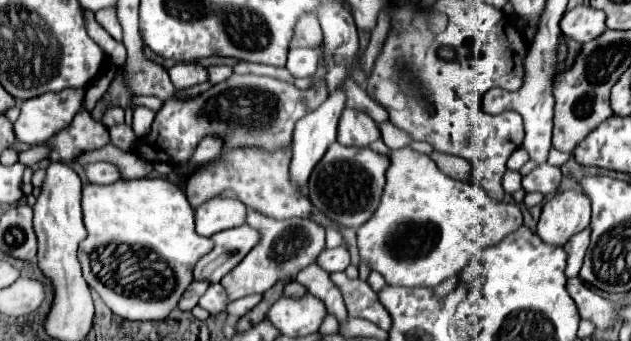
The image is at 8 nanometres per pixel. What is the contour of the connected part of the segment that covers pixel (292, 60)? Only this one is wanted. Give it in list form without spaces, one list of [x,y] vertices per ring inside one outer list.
[[[293,48],[289,50],[287,70],[293,78],[313,76],[317,70],[317,52],[313,48]]]

